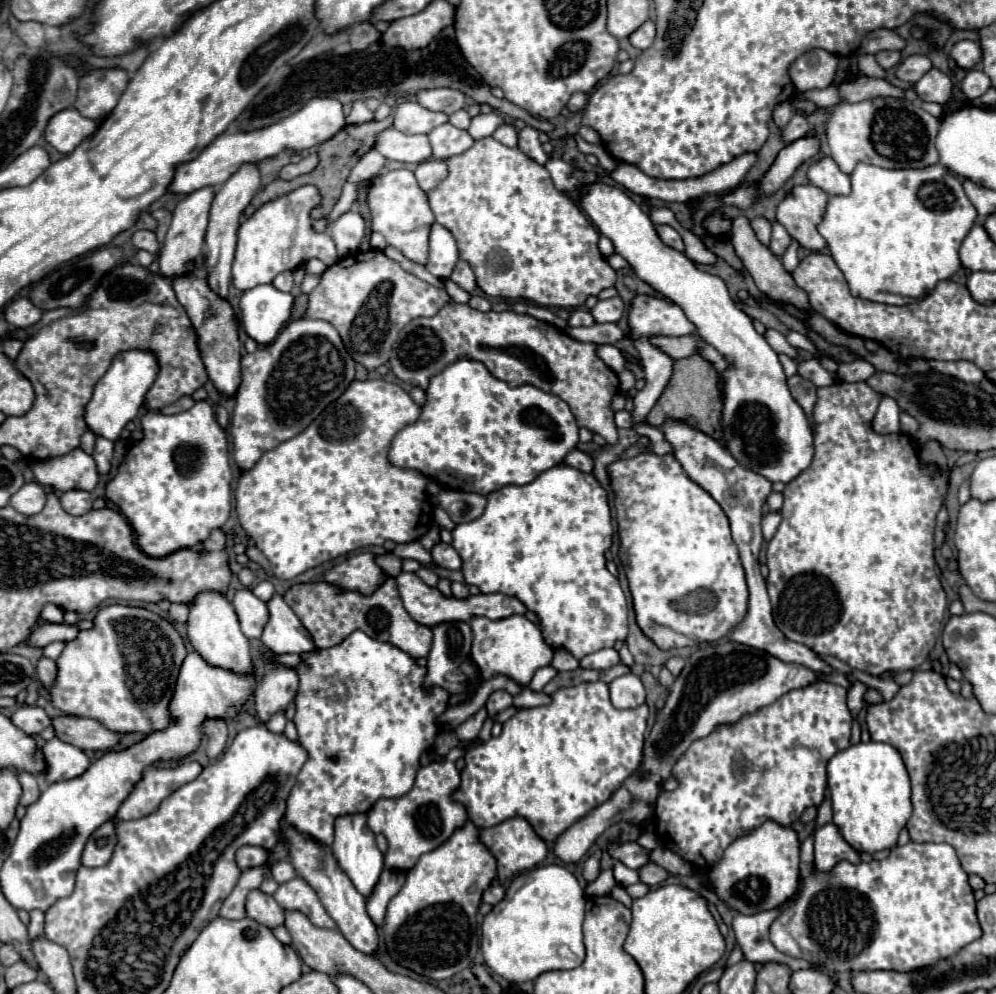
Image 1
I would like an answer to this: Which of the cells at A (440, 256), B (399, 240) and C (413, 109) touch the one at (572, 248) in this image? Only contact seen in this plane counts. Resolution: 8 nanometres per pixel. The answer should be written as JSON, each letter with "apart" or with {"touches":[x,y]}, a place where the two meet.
{"A":{"touches":[452,235]},"B":{"touches":[430,207]},"C":"apart"}

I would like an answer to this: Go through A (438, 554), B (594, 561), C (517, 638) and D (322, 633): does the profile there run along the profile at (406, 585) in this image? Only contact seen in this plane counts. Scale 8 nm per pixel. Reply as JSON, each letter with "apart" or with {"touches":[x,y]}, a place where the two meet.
{"A":"apart","B":{"touches":[507,595]},"C":{"touches":[496,619]},"D":{"touches":[406,609]}}

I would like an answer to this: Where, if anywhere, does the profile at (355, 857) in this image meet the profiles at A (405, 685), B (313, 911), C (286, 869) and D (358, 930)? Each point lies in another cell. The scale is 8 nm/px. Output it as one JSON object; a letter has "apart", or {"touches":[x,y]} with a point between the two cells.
{"A":{"touches":[337,817]},"B":"apart","C":"apart","D":{"touches":[345,873]}}

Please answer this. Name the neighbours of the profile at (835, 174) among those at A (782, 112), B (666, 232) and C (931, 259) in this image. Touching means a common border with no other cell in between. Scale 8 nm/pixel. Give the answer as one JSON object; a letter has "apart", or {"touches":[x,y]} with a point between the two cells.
{"A":"apart","B":"apart","C":{"touches":[849,191]}}

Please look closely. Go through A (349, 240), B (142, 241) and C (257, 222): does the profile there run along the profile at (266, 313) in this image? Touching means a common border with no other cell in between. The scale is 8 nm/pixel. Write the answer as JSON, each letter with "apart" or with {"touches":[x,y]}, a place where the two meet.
{"A":"apart","B":"apart","C":{"touches":[255,285]}}

